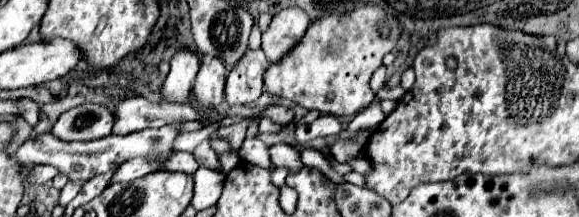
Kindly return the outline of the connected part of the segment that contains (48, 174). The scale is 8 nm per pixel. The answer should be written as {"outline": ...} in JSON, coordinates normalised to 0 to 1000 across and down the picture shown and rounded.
{"outline":[[[60,760],[60,770],[50,779],[47,834],[50,834],[50,853],[64,862],[64,853],[74,853],[74,843],[88,834],[100,797],[98,779],[85,770],[85,760]]]}

